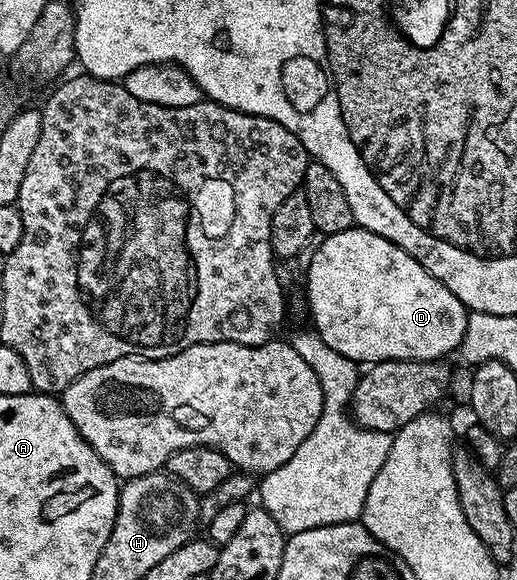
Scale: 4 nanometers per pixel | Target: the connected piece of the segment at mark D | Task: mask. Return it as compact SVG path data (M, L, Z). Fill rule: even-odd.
M355 225L342 233L325 235L319 241L321 242L320 248L313 253L312 260L308 263L308 311L312 314L311 326L322 337L322 341L326 341L326 345L330 345L330 349L342 353L342 357L354 360L357 365L371 365L387 359L443 360L448 357L444 355L450 354L451 351L453 354L459 348L462 333L466 333L466 321L470 314L468 308L462 305L462 301L458 301L458 297L454 297L454 293L450 293L450 289L446 289L446 285L442 285L442 281L435 279L424 264L419 263L414 257L410 257L410 253L406 253L406 249L394 245L389 239L378 233Z

